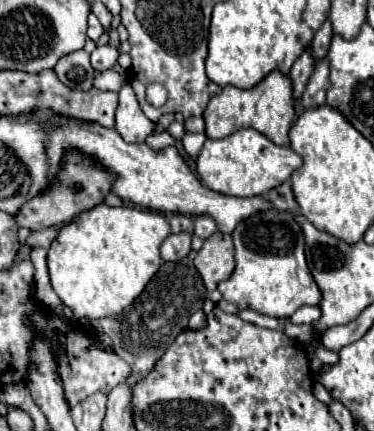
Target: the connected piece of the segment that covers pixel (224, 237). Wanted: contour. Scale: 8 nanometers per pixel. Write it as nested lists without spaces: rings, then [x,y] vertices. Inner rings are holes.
[[[217,231],[205,239],[201,251],[195,257],[195,267],[201,273],[207,291],[215,291],[217,283],[227,279],[235,269],[231,235]]]

